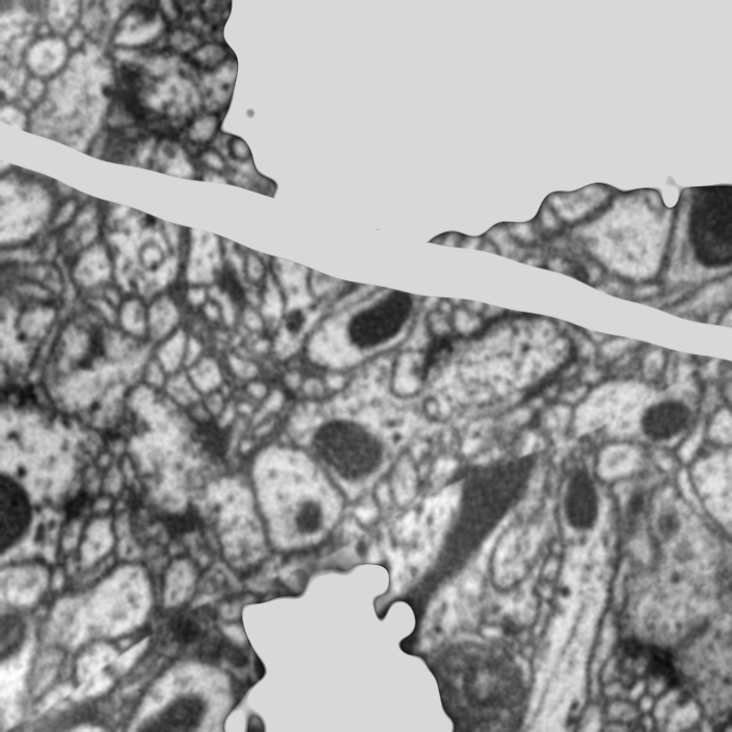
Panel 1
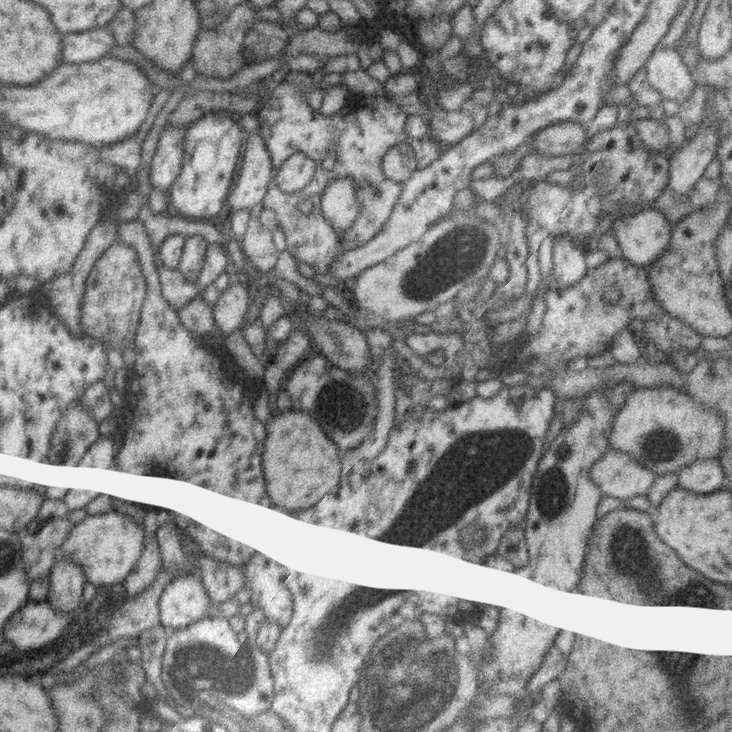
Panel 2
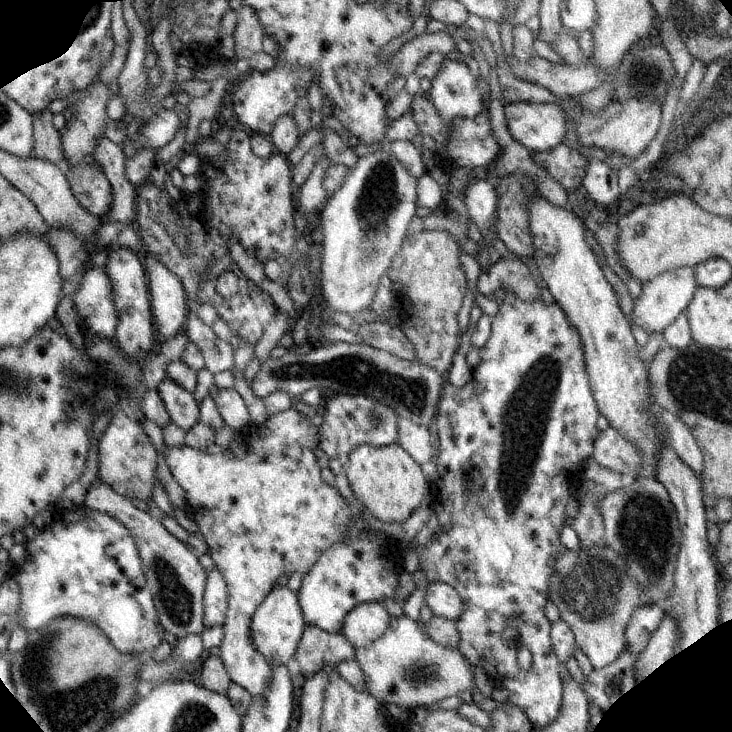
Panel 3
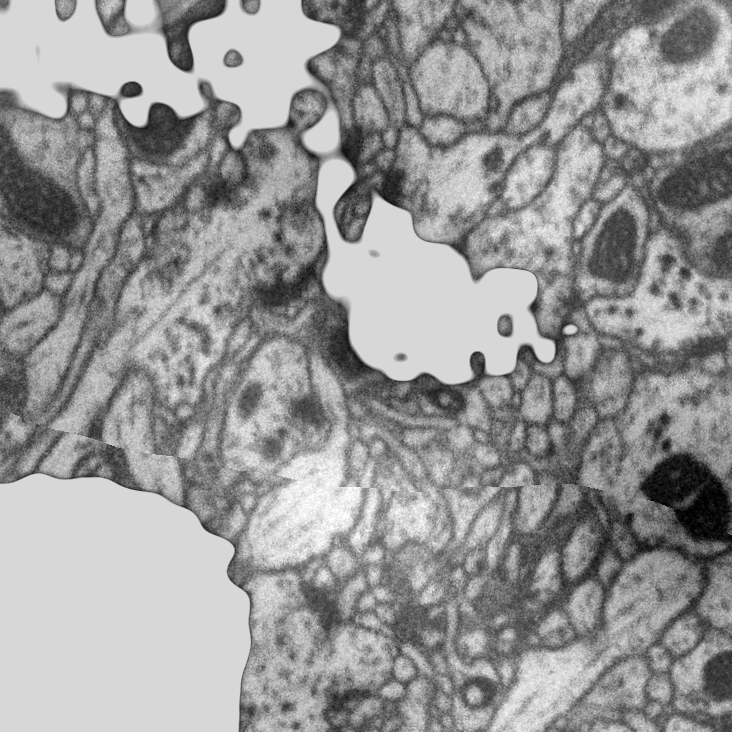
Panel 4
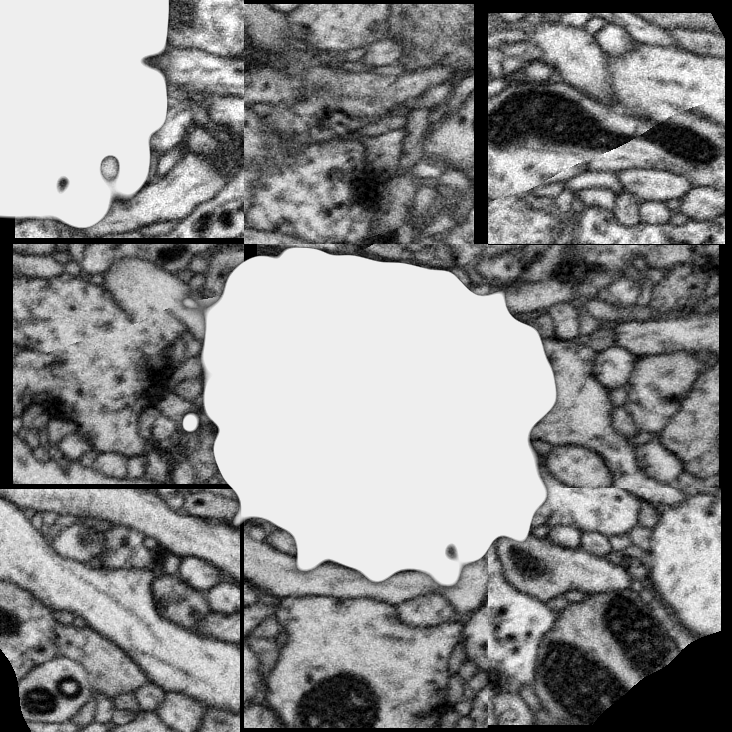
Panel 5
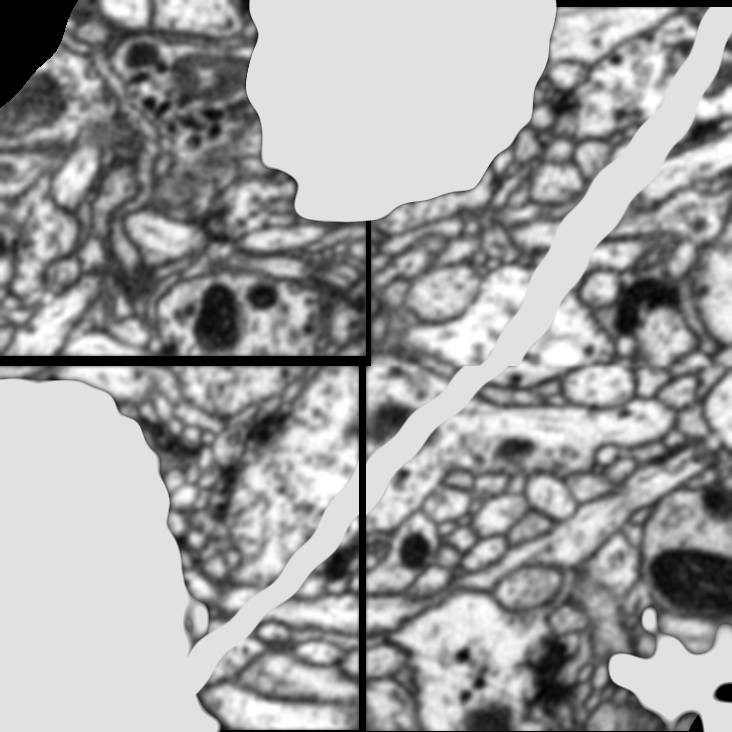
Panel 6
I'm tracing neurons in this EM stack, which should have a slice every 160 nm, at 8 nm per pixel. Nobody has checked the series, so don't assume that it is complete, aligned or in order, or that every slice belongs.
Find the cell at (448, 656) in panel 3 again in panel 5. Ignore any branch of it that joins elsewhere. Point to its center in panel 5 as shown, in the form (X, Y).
(676, 372)

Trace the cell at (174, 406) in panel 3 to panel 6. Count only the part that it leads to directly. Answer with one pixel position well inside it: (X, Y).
(497, 514)

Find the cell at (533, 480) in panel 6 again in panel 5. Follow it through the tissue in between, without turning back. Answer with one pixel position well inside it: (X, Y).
(501, 628)

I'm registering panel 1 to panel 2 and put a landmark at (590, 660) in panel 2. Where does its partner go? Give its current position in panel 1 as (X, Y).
(651, 613)

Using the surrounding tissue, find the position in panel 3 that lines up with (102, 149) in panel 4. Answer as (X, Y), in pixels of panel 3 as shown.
(684, 461)

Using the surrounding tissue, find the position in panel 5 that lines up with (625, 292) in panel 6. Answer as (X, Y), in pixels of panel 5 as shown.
(625, 375)

